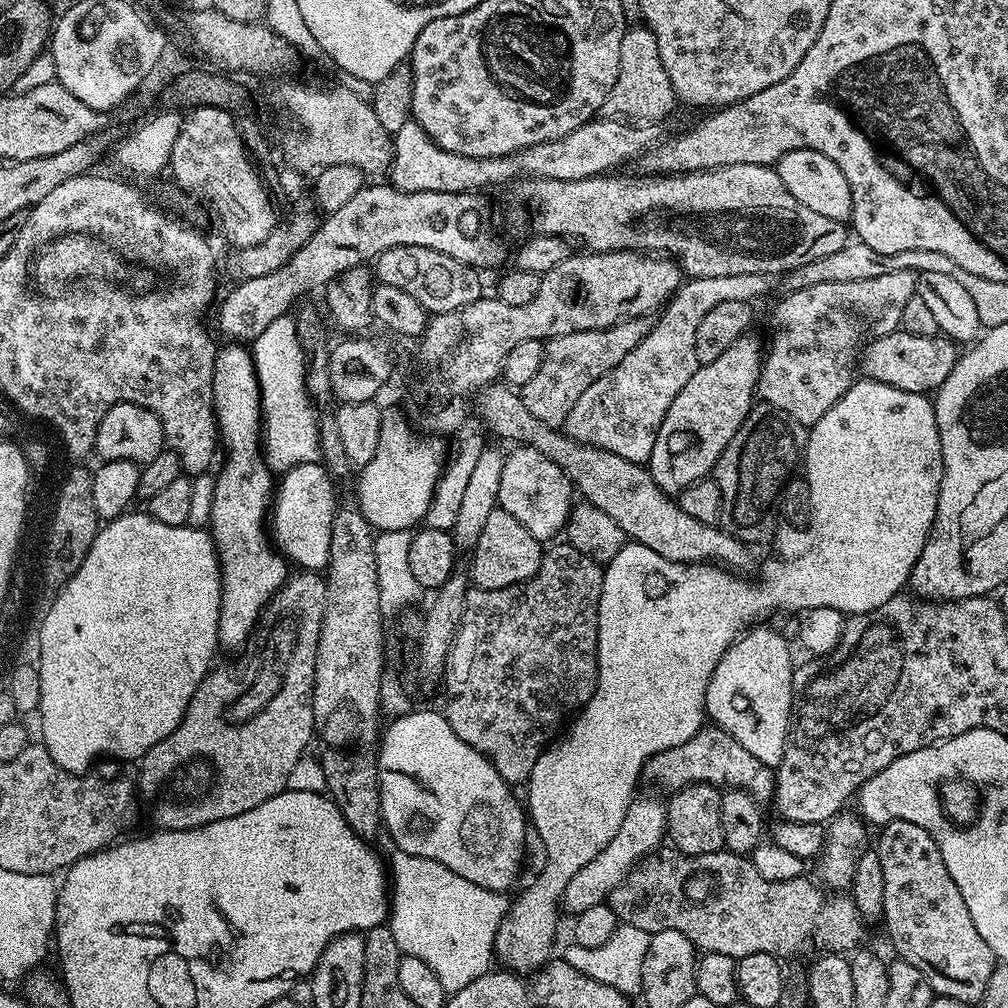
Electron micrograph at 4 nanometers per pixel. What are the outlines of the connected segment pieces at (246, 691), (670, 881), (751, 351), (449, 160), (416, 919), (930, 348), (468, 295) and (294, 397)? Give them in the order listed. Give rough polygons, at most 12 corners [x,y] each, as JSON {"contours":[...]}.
{"contours":[[[289,575],[140,757],[157,829],[253,812],[316,723],[328,581]],[[645,856],[606,903],[701,953],[863,945],[851,895],[748,856]],[[737,338],[678,390],[646,465],[665,495],[713,475],[757,399]],[[597,118],[494,158],[442,150],[409,119],[392,141],[403,192],[611,173],[653,147],[648,126]],[[386,860],[386,923],[445,993],[493,967],[509,897]],[[897,330],[859,357],[865,377],[932,394],[958,359],[943,334]],[[426,246],[374,261],[379,283],[430,314],[482,296],[477,269]],[[296,321],[251,341],[271,469],[320,460]]]}

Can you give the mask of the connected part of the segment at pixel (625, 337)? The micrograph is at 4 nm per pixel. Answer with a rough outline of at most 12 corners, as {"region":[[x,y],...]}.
{"region":[[651,315],[544,344],[522,389],[534,418],[563,425],[602,374],[652,329]]}

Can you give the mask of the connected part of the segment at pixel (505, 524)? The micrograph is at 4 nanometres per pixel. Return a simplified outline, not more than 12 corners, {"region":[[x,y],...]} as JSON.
{"region":[[490,510],[471,549],[471,583],[502,590],[540,565],[541,541]]}

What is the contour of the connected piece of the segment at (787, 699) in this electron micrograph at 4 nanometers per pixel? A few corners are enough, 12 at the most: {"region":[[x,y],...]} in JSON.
{"region":[[753,626],[726,650],[706,716],[758,762],[782,762],[792,652]]}

